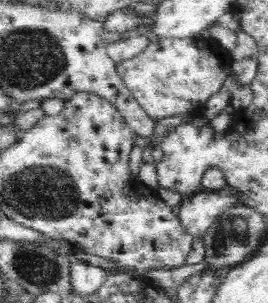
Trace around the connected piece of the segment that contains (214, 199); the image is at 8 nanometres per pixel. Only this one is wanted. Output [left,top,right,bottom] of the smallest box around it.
[176,184,246,238]

